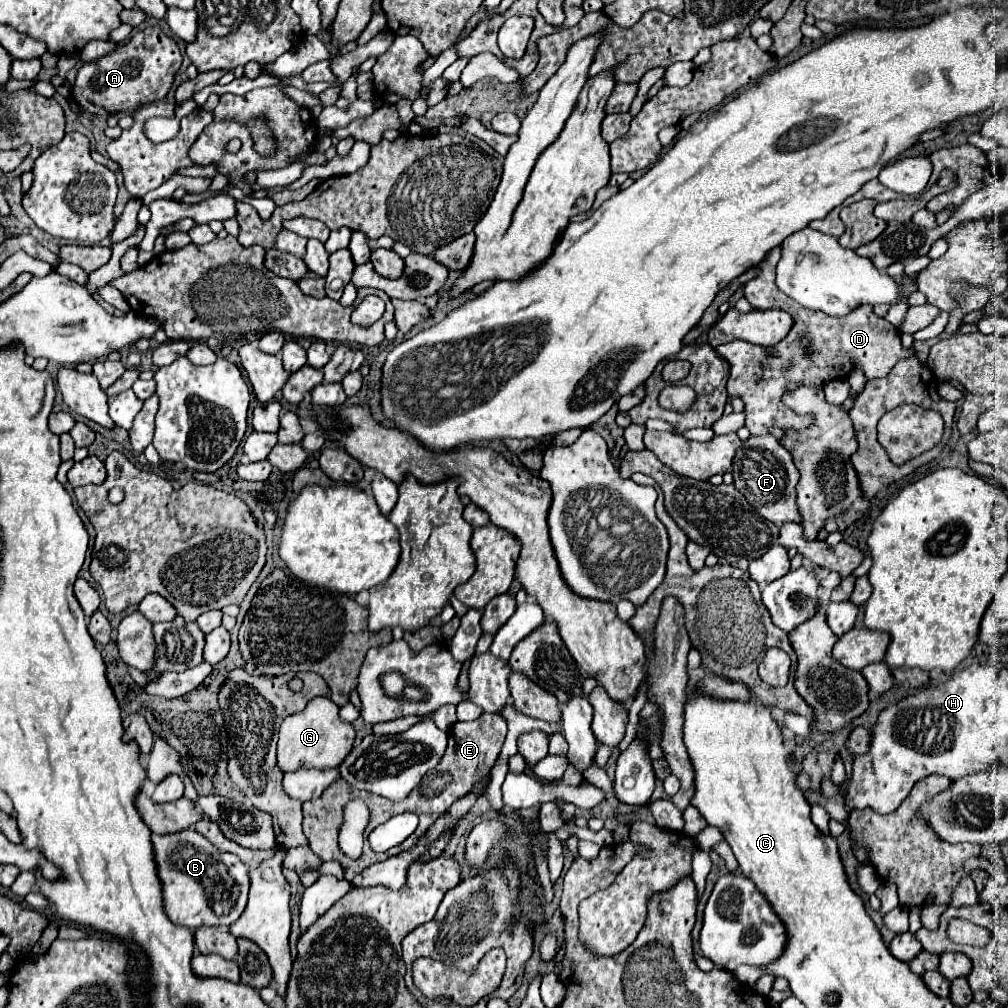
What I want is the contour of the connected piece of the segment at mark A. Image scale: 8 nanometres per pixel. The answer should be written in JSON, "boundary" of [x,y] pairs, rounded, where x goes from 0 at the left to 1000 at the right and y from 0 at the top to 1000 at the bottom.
{"boundary":[[[158,25],[146,27],[132,35],[112,55],[106,55],[92,63],[84,63],[76,72],[72,96],[78,106],[88,114],[110,116],[116,112],[130,112],[152,100],[164,98],[164,94],[172,86],[178,66],[180,53],[174,39],[166,37]]]}

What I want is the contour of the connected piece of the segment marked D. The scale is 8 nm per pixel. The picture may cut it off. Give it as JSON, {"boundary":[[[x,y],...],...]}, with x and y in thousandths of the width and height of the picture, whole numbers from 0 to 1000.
{"boundary":[[[769,245],[761,257],[755,261],[755,271],[747,279],[739,283],[739,297],[747,303],[747,307],[775,307],[785,311],[787,324],[781,334],[767,344],[745,342],[737,336],[727,336],[709,344],[709,348],[719,354],[725,362],[725,372],[721,378],[723,394],[733,394],[739,400],[739,424],[745,432],[757,434],[765,430],[765,424],[773,426],[801,426],[807,422],[807,412],[791,412],[777,408],[777,400],[773,396],[775,390],[781,388],[781,382],[791,378],[799,382],[816,382],[830,374],[844,370],[846,366],[856,366],[860,376],[880,374],[882,368],[894,356],[908,354],[908,344],[896,344],[892,328],[880,318],[866,313],[866,307],[854,305],[842,314],[818,314],[814,309],[799,307],[791,303],[787,297],[779,295],[769,283],[769,265],[775,255],[775,245]]]}

